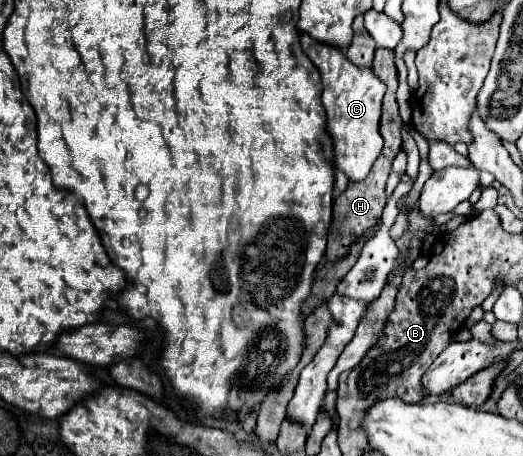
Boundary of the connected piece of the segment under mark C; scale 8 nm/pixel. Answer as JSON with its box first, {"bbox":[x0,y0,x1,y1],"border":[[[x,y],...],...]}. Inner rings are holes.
{"bbox":[301,34,385,180],"border":[[[301,34],[301,48],[313,60],[321,72],[323,82],[323,106],[327,112],[327,130],[333,136],[335,168],[343,170],[349,180],[363,180],[375,158],[383,150],[383,138],[379,134],[381,100],[385,96],[385,84],[373,74],[373,68],[357,68],[341,48],[317,42],[309,34]]]}

